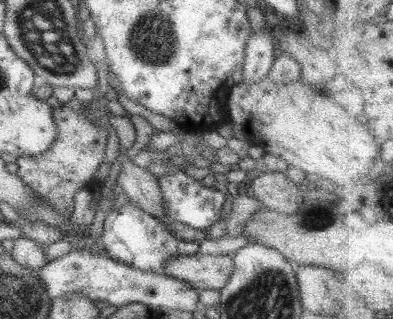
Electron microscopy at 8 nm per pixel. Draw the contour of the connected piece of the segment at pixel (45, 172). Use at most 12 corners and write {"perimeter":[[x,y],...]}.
{"perimeter":[[53,114],[58,138],[16,172],[37,199],[70,217],[94,186],[108,132]]}

